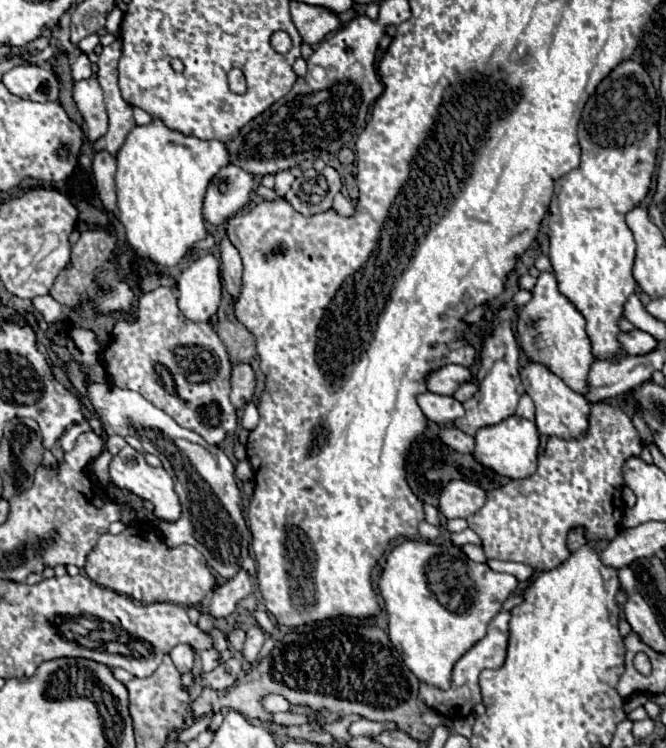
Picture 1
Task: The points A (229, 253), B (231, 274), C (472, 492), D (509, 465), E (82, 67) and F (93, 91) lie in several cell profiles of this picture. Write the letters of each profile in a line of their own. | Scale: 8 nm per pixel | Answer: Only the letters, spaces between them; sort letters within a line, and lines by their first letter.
A B
C
D
E
F

